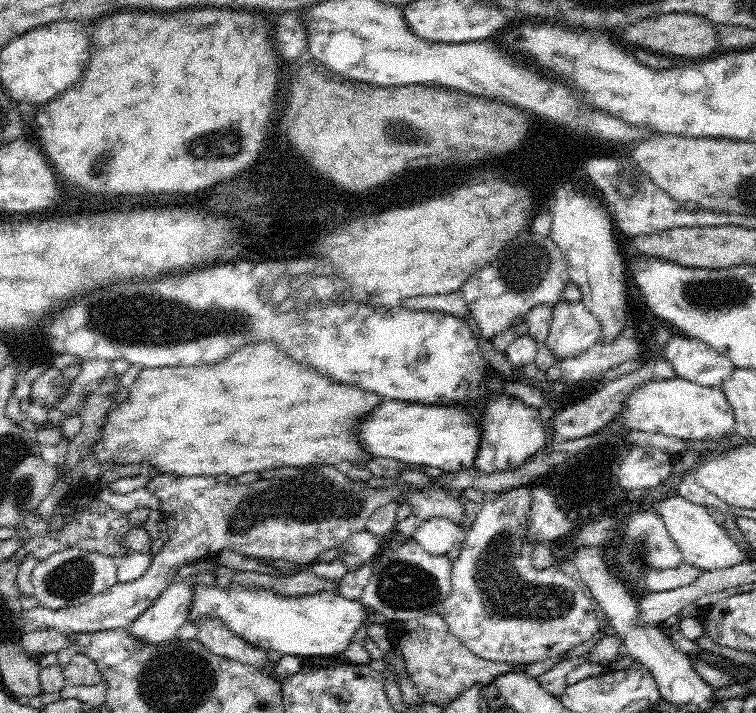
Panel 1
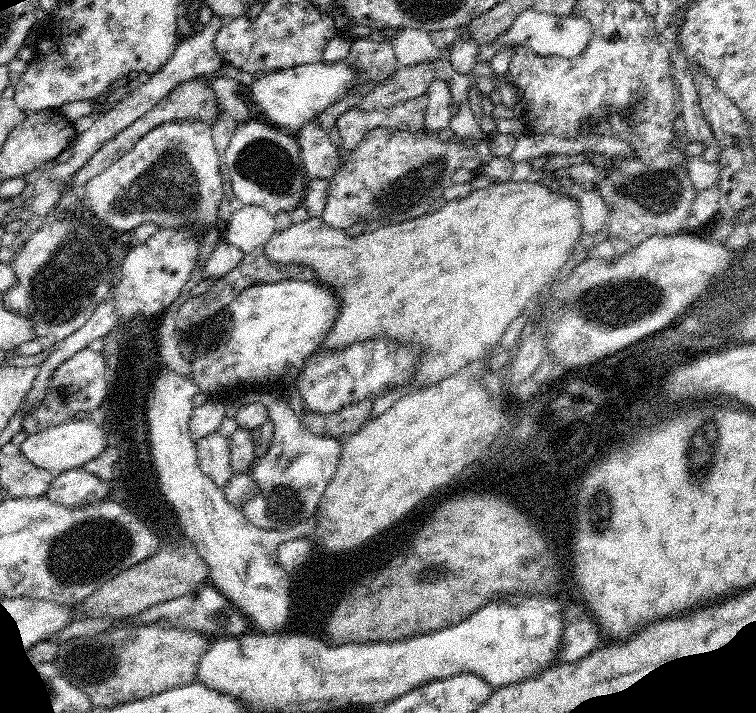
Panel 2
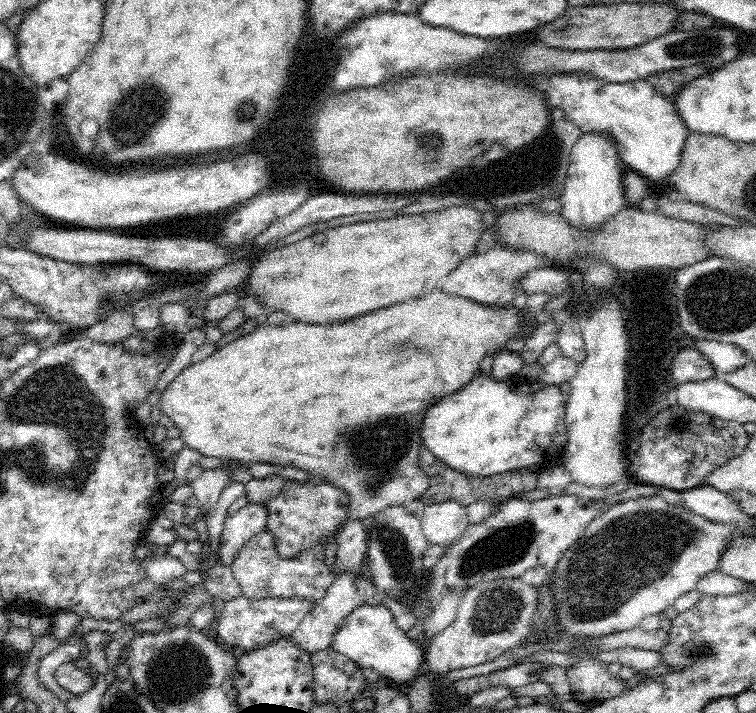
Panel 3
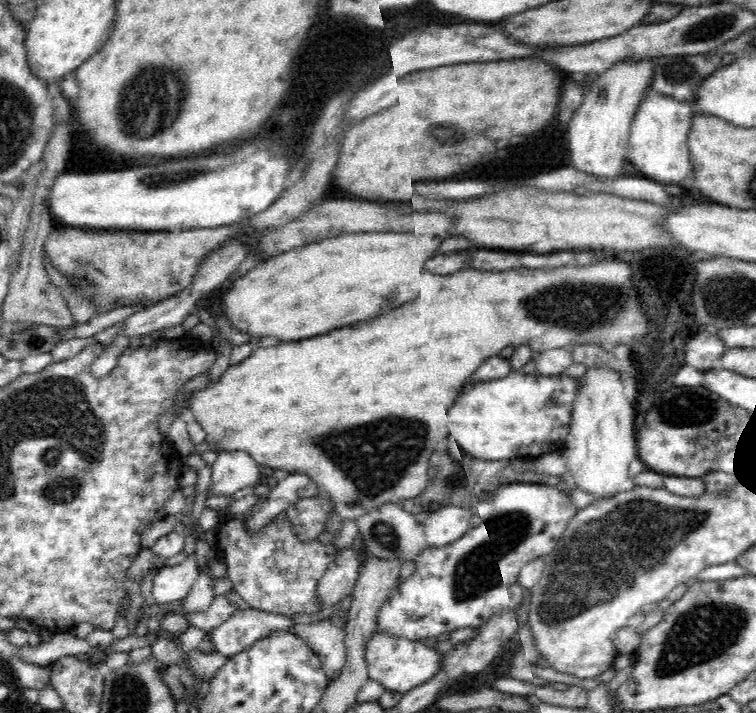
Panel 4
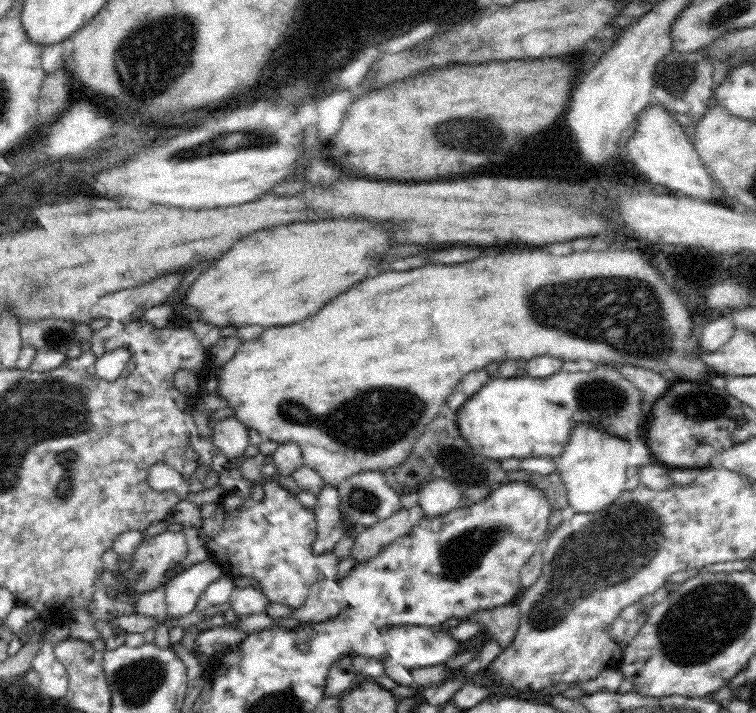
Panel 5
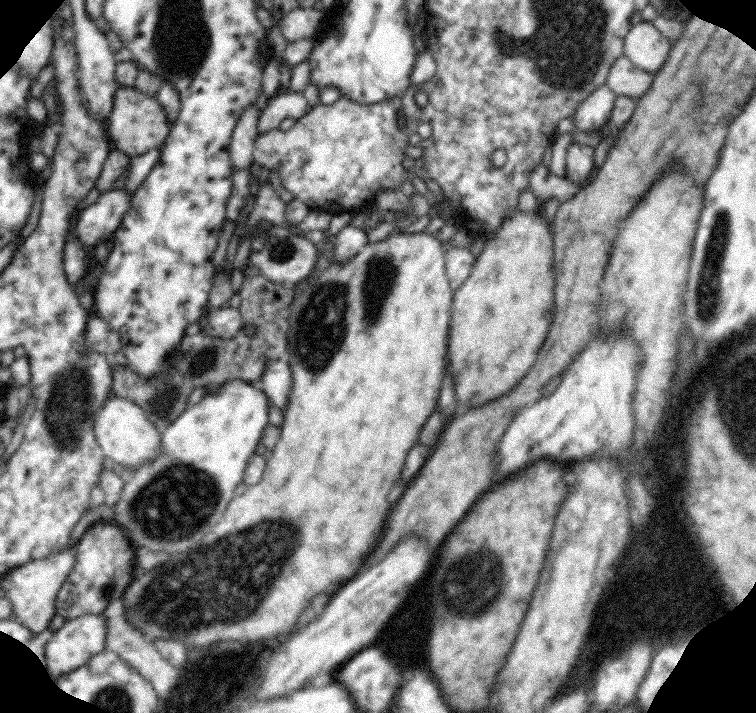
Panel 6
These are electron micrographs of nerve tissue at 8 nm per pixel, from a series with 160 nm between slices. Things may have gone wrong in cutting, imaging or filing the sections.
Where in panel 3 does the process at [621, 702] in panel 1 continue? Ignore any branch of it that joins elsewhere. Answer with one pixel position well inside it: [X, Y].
[590, 683]

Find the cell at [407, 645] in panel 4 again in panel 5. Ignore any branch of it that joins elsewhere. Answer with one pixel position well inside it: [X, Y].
[402, 647]

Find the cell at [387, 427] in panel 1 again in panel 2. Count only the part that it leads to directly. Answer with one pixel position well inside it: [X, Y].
[269, 328]

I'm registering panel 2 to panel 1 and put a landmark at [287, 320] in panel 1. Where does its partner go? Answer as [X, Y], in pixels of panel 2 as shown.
[476, 353]

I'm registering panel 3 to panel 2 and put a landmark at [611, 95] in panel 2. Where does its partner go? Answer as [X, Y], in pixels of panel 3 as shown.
[58, 500]

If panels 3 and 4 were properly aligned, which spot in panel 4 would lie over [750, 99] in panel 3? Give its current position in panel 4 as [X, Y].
[748, 89]

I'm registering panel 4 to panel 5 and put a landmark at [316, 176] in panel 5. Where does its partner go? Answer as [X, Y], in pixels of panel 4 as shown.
[326, 196]

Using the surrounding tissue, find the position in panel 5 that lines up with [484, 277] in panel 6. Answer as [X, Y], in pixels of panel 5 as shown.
[241, 317]

